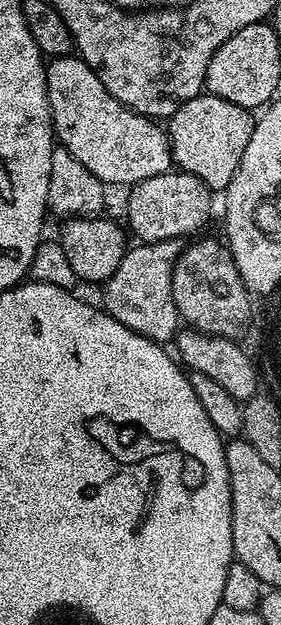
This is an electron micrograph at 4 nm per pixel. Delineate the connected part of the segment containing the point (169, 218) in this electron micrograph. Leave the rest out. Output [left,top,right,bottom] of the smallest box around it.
[126,172,213,243]

